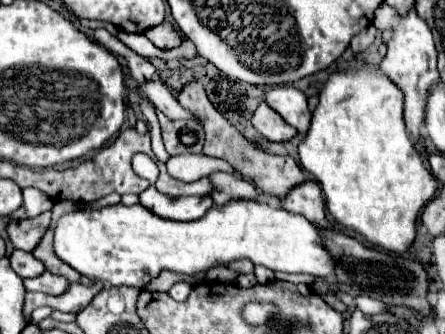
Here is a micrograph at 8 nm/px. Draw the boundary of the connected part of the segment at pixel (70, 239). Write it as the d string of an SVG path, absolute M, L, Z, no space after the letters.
M236 200L224 206L212 206L208 214L196 222L166 222L156 214L148 212L142 204L136 206L106 206L88 208L64 214L54 228L54 252L56 256L78 270L90 280L102 280L108 286L134 286L144 288L162 270L172 270L180 274L198 274L214 266L224 266L236 258L248 258L254 264L262 264L274 272L302 272L318 278L332 278L336 260L324 248L324 240L312 222L300 218L300 214L288 214L280 206L270 206L256 200Z

